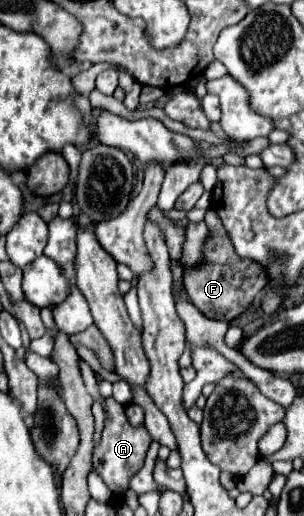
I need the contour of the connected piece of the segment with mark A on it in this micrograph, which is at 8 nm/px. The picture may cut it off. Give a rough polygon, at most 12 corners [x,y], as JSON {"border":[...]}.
{"border":[[107,400],[103,440],[93,466],[119,496],[143,466],[147,428]]}

